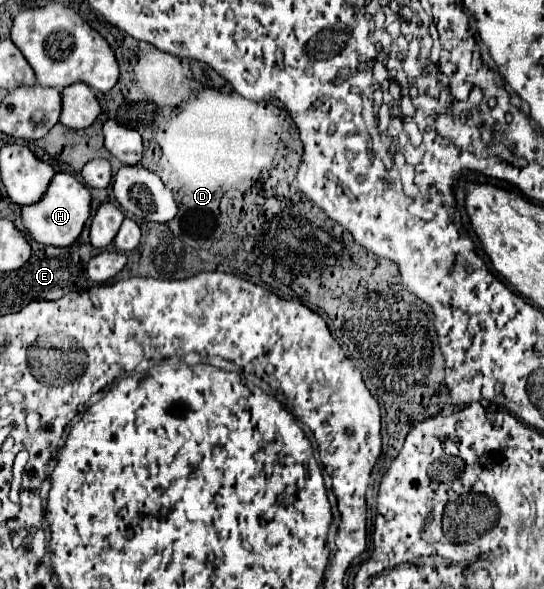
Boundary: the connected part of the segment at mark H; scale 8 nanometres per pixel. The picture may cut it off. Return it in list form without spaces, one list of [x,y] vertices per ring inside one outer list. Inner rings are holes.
[[[59,172],[51,180],[51,186],[49,186],[43,202],[37,202],[35,206],[23,206],[21,210],[23,210],[23,214],[21,214],[23,224],[27,226],[27,230],[31,232],[31,238],[37,244],[71,246],[79,238],[79,234],[91,214],[91,194],[75,176],[71,176],[67,172]]]

